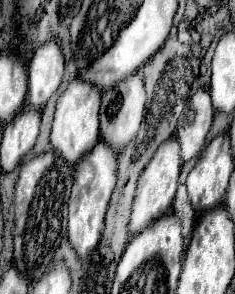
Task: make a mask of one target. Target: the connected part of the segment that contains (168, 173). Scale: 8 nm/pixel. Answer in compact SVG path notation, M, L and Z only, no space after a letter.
M170 138L170 140L166 140L164 144L158 146L156 154L152 156L152 160L148 162L148 166L144 168L144 172L138 178L138 192L136 192L134 206L132 206L132 216L130 216L130 234L140 232L142 228L146 228L146 224L154 222L158 216L162 216L170 210L176 188L178 188L180 168L182 168L180 144L178 144L176 138Z

